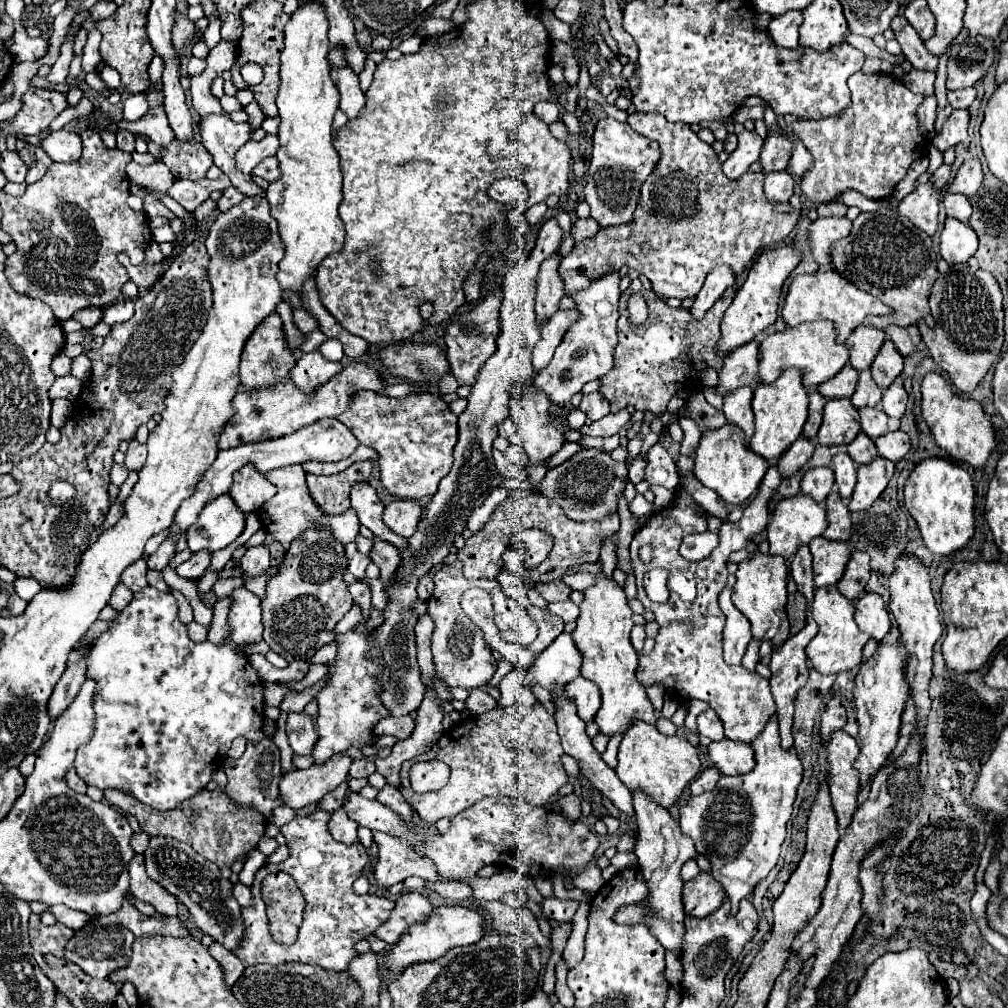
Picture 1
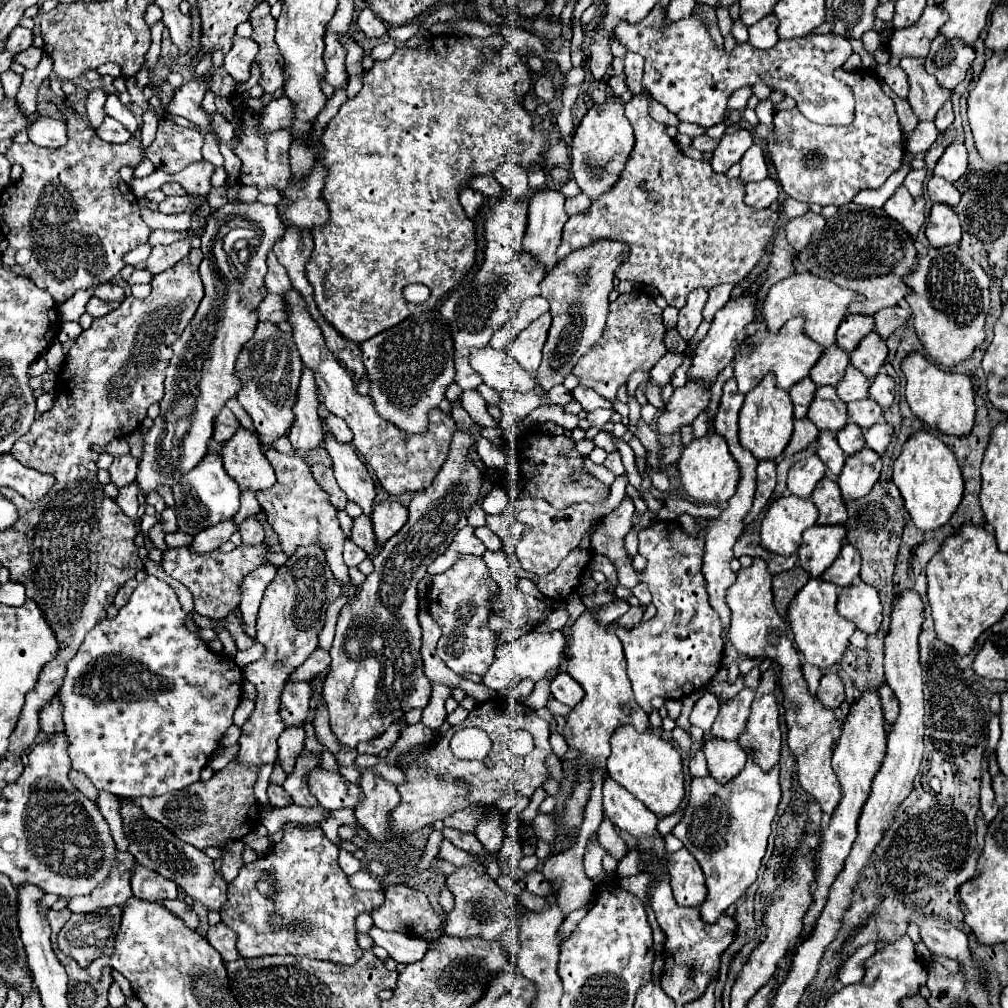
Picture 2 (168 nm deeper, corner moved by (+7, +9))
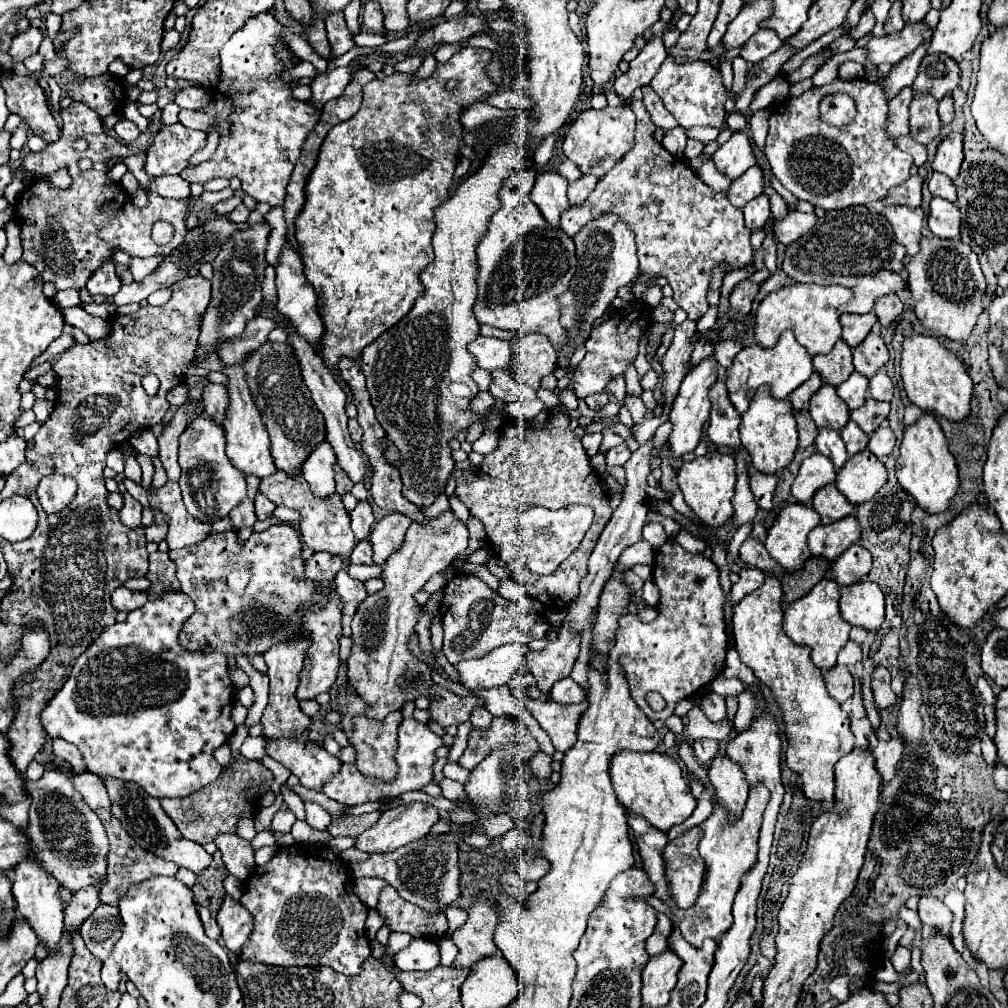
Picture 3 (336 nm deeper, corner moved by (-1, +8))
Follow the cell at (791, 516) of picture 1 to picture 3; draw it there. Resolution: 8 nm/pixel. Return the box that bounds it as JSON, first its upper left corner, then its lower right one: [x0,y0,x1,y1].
[767,502,821,572]

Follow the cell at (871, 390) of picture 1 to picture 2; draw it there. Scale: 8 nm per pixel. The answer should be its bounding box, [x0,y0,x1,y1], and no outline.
[835,367,869,403]

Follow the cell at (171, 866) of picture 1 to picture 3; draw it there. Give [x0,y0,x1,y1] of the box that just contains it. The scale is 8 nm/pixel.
[103,778,213,874]

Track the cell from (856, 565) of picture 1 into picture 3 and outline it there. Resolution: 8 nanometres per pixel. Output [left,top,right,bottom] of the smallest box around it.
[827,544,871,586]

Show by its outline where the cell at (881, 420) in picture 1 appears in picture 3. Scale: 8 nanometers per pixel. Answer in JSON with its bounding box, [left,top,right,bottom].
[851,398,889,434]

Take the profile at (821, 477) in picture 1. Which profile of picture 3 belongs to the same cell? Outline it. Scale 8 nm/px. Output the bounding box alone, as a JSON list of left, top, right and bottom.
[791,452,837,504]

